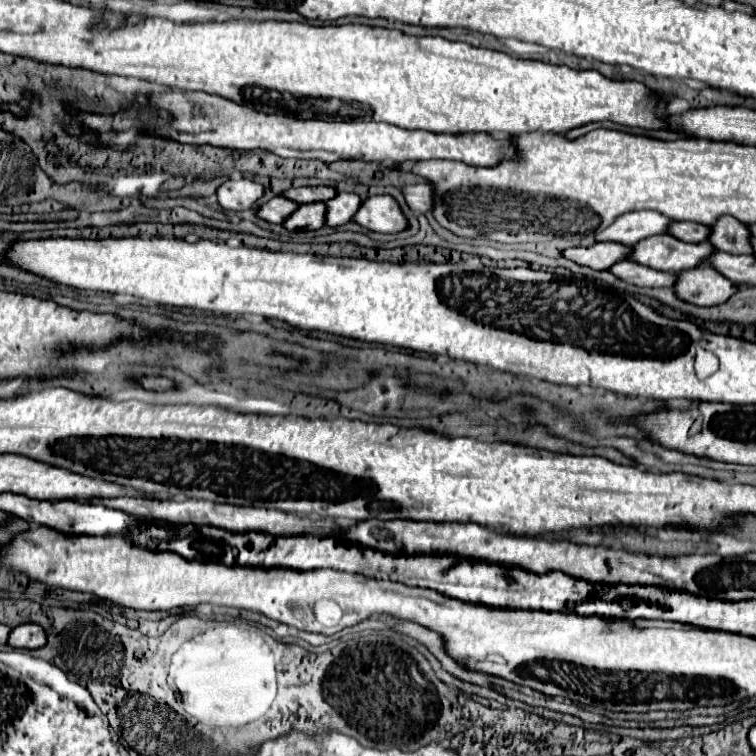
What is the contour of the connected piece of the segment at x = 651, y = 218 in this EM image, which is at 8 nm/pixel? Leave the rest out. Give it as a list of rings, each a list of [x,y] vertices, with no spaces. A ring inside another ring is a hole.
[[[627,212],[619,216],[609,228],[595,234],[595,242],[619,242],[625,246],[637,244],[639,240],[655,234],[665,234],[671,220],[667,216],[659,216],[659,212]]]

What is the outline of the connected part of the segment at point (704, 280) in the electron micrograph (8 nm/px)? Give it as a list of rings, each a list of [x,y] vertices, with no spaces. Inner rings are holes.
[[[697,266],[677,274],[673,292],[679,300],[695,306],[717,306],[735,294],[737,286],[707,266]]]

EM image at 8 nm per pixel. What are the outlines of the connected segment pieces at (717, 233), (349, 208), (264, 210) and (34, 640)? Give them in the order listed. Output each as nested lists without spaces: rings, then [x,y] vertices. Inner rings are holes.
[[[721,216],[711,226],[711,236],[707,242],[713,244],[713,248],[729,254],[753,254],[749,238],[751,232],[743,226],[743,222],[735,220],[733,216]]]
[[[341,192],[335,198],[331,198],[329,202],[325,202],[325,206],[327,206],[325,224],[331,228],[337,228],[337,226],[341,226],[353,218],[357,208],[361,206],[361,198],[357,194]]]
[[[277,196],[277,198],[269,200],[267,204],[261,204],[261,206],[257,208],[257,216],[259,216],[261,220],[271,222],[271,224],[281,224],[281,220],[285,220],[295,208],[297,208],[295,202],[285,200],[283,196]]]
[[[21,624],[11,630],[9,636],[9,646],[13,648],[27,648],[27,650],[37,650],[47,644],[47,636],[41,626],[37,624]]]

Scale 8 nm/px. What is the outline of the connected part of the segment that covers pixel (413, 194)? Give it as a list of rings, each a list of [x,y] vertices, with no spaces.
[[[413,184],[413,186],[403,186],[401,188],[407,206],[415,212],[415,214],[425,214],[431,210],[433,202],[431,202],[431,184]]]

